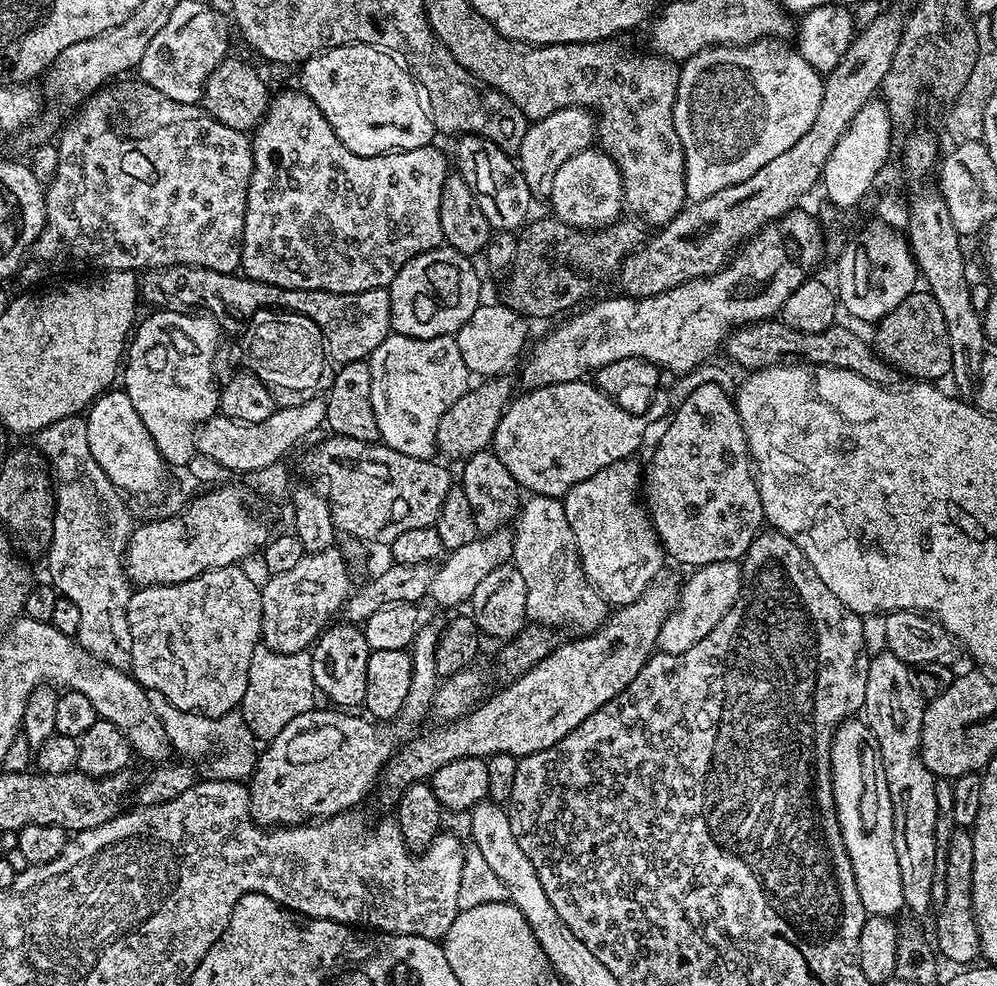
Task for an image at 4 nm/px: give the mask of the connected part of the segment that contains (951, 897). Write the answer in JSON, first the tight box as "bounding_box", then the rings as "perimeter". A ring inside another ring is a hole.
{"bounding_box":[935,830,981,966],"perimeter":[[[957,830],[950,838],[950,851],[946,854],[946,900],[935,913],[936,938],[935,947],[939,955],[956,966],[968,966],[973,963],[975,956],[981,955],[980,931],[974,918],[972,905],[972,883],[974,882],[974,842],[972,833],[968,830]]]}

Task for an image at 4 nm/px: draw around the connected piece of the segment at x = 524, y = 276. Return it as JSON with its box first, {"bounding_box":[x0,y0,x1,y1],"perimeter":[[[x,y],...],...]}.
{"bounding_box":[506,218,646,318],"perimeter":[[[621,218],[599,230],[571,228],[558,219],[547,219],[533,219],[519,233],[516,254],[510,260],[512,273],[508,276],[506,303],[528,318],[567,313],[567,308],[578,303],[596,280],[611,272],[619,273],[622,261],[646,239],[645,225],[635,218]]]}

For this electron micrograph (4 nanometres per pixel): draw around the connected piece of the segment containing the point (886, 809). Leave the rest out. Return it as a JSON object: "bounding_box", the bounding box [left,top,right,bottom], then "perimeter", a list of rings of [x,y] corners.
{"bounding_box":[832,718,904,916],"perimeter":[[[849,718],[832,734],[832,793],[836,803],[836,817],[838,826],[842,830],[842,842],[846,846],[846,854],[850,854],[850,866],[854,866],[854,882],[858,882],[858,895],[862,898],[862,906],[868,916],[891,916],[897,915],[896,911],[904,908],[902,898],[902,873],[898,870],[898,854],[894,851],[894,822],[892,821],[892,803],[890,802],[890,790],[886,786],[886,774],[880,757],[880,747],[874,738],[874,734],[868,729],[867,723],[860,718]]]}

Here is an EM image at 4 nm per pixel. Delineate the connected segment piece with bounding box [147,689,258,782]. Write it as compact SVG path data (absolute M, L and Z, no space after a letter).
M149 689L147 691L150 704L166 730L171 747L188 756L200 756L220 752L222 760L212 764L211 775L218 780L242 782L249 779L255 771L258 759L256 739L249 725L239 711L228 712L222 716L206 716L199 712L179 710L166 698L164 694Z

